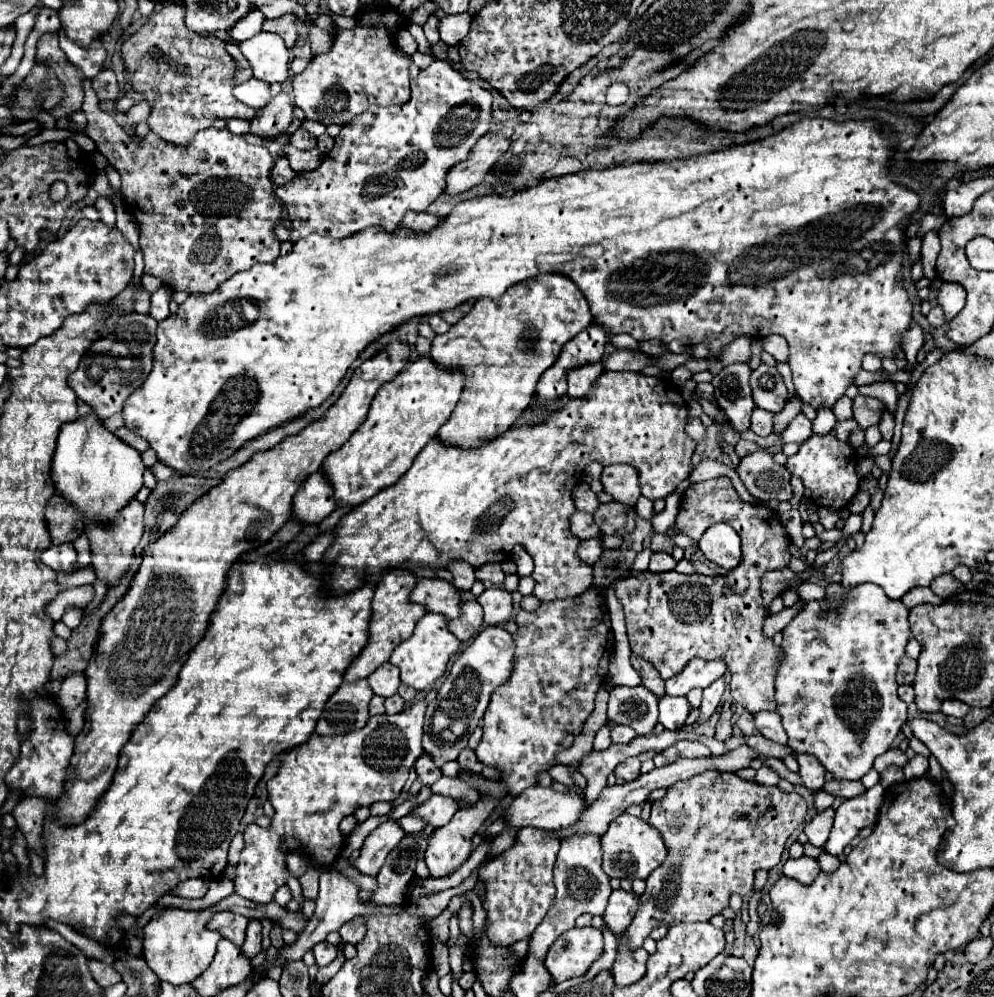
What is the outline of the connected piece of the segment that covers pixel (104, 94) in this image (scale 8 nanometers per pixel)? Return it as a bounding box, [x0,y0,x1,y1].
[92,69,120,101]

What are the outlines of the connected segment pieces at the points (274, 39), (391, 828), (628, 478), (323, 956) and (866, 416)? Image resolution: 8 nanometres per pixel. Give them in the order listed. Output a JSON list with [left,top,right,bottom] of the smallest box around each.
[[238,31,288,83],[354,821,404,877],[600,465,640,505],[312,943,336,967],[854,395,884,429]]

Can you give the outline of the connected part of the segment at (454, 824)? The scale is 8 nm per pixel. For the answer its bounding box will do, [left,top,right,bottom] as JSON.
[424,773,508,877]

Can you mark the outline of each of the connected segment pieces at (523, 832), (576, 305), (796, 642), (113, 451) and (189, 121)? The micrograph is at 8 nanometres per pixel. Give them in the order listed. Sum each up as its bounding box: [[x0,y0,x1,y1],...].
[[478,827,560,947],[430,273,592,447],[776,583,910,779],[52,409,146,523],[122,3,256,145]]

